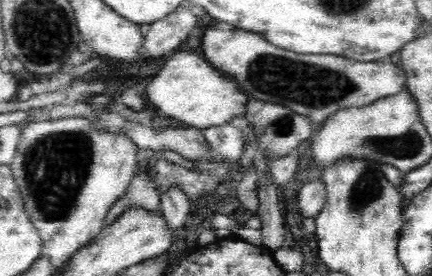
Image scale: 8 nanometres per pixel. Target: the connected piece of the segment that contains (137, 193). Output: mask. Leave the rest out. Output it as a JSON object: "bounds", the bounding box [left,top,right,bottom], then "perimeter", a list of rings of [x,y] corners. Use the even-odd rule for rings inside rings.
{"bounds":[105,169,160,226],"perimeter":[[[150,169],[141,171],[134,177],[126,192],[115,200],[115,204],[111,205],[105,220],[107,226],[111,225],[117,216],[121,216],[121,212],[126,211],[129,206],[145,208],[145,210],[153,213],[160,212],[160,194]]]}

